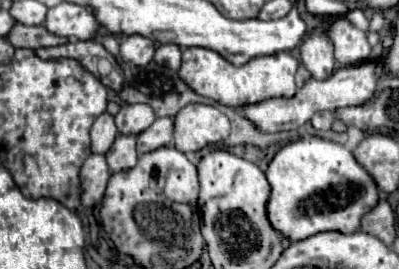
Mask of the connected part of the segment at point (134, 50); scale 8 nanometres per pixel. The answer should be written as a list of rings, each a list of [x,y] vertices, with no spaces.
[[[138,34],[128,36],[120,44],[120,56],[124,62],[136,64],[136,66],[146,66],[154,56],[154,42],[150,38],[138,36]]]

